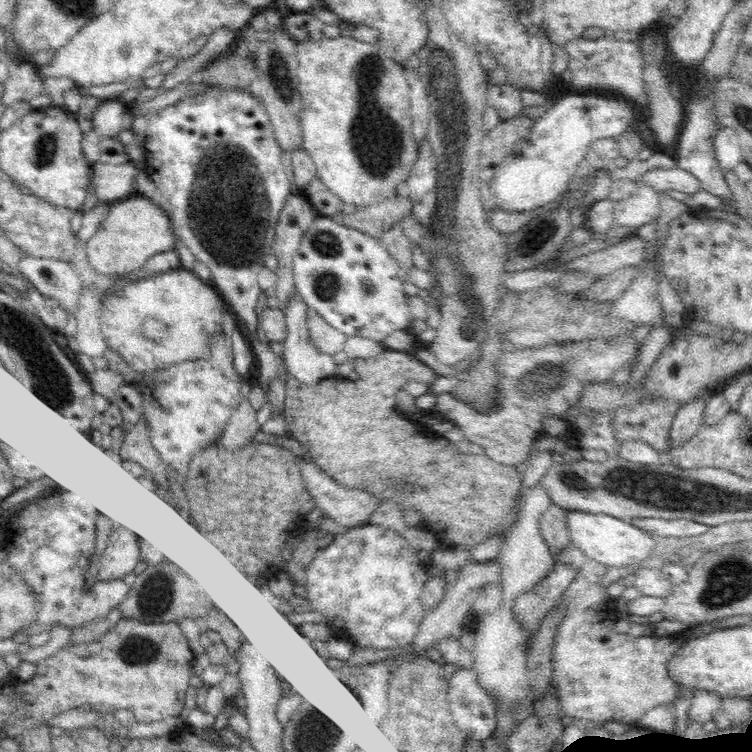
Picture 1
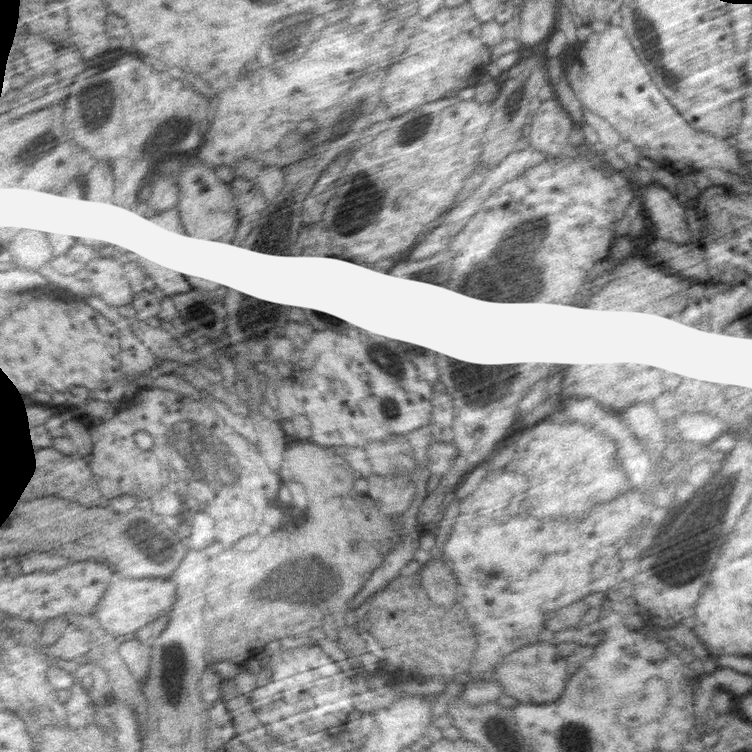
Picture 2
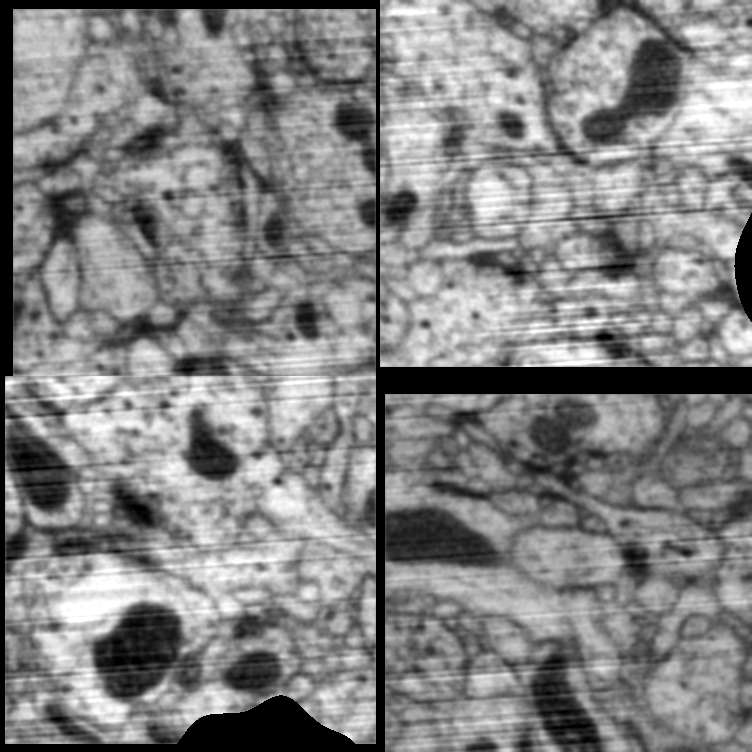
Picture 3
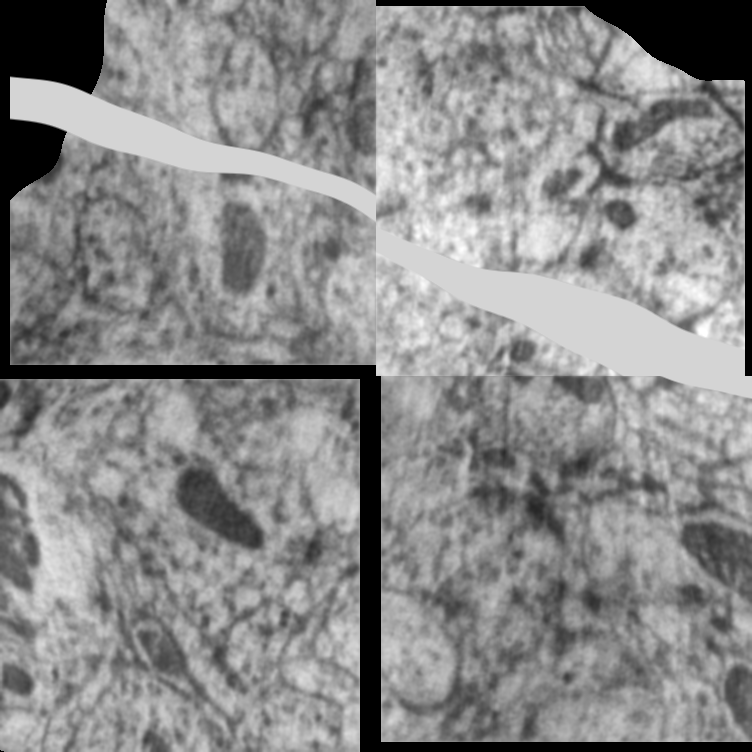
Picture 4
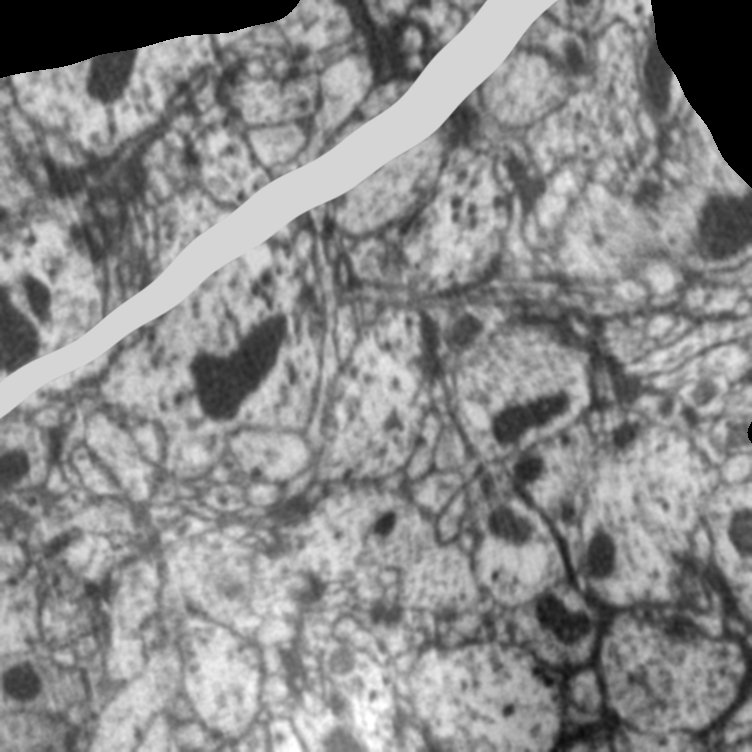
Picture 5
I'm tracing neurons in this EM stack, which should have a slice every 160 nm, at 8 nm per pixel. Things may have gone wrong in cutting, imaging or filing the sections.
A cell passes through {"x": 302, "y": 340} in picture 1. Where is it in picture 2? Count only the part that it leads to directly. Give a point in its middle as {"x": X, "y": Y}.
{"x": 390, "y": 498}

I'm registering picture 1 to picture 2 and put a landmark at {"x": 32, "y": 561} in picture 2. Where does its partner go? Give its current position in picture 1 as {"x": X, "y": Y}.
{"x": 717, "y": 526}

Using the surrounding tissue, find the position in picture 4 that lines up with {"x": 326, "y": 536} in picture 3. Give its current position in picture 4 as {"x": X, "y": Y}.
{"x": 185, "y": 354}

